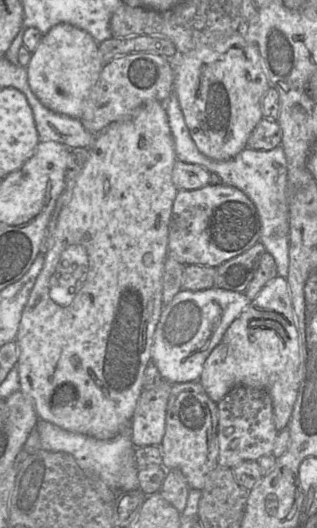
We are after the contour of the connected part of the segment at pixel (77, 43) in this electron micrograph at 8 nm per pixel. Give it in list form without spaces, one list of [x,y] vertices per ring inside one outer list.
[[[60,23],[42,36],[26,69],[32,92],[46,108],[80,119],[83,104],[90,96],[103,66],[99,43],[88,32],[69,23]]]

